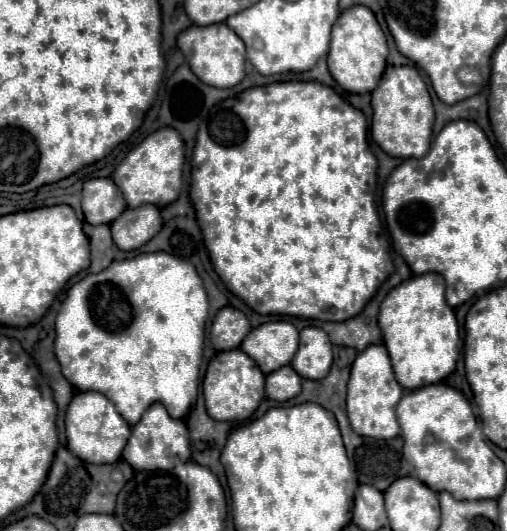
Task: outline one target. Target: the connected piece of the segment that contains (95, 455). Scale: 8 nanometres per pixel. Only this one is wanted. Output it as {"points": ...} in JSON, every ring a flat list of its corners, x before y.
{"points":[[86,391,76,393,70,401,65,416,65,432,68,451,72,451,72,455,78,459,86,463,116,463,120,459,124,443,128,441,130,425,122,419,106,395,98,391]]}

